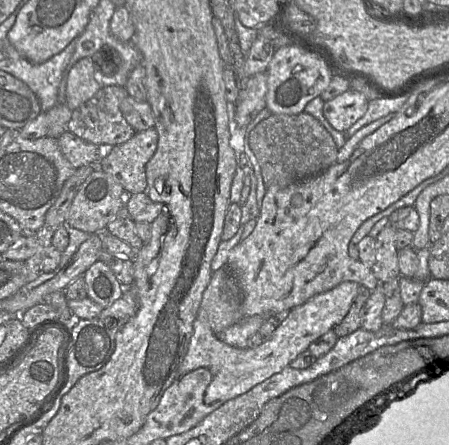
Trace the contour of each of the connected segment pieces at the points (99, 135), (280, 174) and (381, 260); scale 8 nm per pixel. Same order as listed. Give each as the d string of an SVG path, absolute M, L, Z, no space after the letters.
M125 86L101 88L93 97L72 111L66 130L105 149L128 141L136 132L125 120L120 110L120 103L126 96L128 93Z
M305 111L297 115L271 114L249 133L249 146L260 165L266 188L288 187L314 177L337 162L337 147L326 128Z
M386 225L375 238L376 261L371 267L373 274L383 284L400 276L398 266L398 251L395 246L396 229Z

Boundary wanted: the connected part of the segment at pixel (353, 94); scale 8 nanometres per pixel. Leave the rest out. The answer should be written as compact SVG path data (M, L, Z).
M352 89L324 102L323 113L331 126L346 132L368 109L367 97Z

